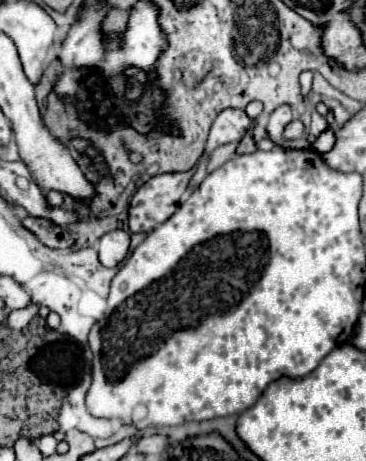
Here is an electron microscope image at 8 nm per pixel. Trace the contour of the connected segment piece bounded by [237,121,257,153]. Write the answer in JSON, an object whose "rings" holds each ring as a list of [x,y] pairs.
{"rings":[[[257,121],[251,123],[249,131],[247,131],[245,137],[241,139],[241,143],[239,143],[239,147],[237,147],[237,153],[253,153],[253,151],[257,149],[257,147],[255,147],[255,139],[253,139],[253,127],[255,127],[255,123],[257,123]]]}

